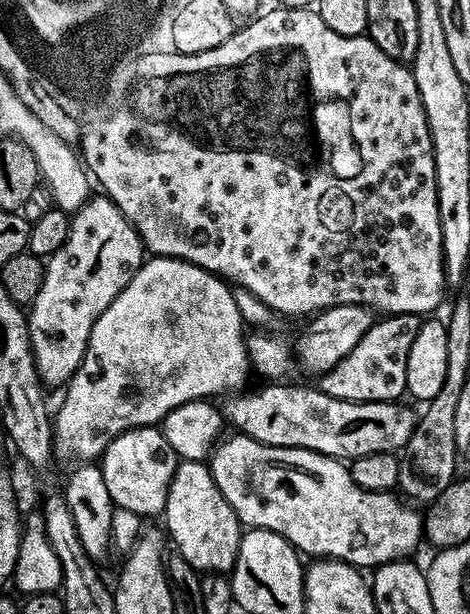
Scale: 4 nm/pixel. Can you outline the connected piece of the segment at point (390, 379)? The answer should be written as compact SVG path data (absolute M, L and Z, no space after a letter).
M387 314L376 319L361 342L357 342L357 346L337 362L337 366L323 373L323 392L342 400L398 401L402 397L399 395L405 392L409 346L413 346L413 338L417 338L420 323L420 317L415 314Z

